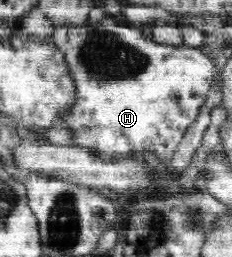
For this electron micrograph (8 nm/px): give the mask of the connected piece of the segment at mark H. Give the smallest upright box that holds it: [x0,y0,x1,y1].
[52,16,214,164]

